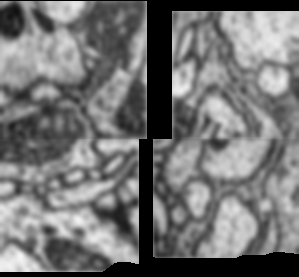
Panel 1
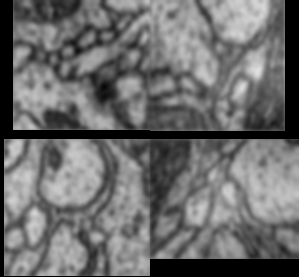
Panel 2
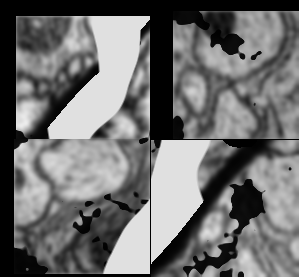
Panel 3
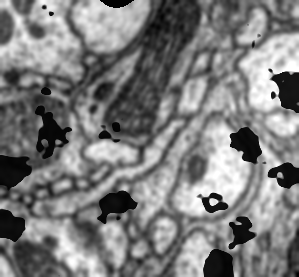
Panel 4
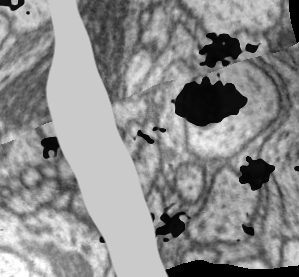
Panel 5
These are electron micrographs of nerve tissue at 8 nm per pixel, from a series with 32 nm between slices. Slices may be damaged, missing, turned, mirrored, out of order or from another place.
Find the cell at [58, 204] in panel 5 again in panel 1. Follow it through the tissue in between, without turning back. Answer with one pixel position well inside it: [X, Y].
[109, 203]

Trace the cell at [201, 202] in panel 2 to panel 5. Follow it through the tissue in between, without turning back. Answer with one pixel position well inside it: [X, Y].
[141, 63]

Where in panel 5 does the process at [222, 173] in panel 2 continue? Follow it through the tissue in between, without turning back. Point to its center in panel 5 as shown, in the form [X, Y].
[164, 17]

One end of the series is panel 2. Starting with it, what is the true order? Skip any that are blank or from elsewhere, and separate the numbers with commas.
2, 4, 1, 3, 5

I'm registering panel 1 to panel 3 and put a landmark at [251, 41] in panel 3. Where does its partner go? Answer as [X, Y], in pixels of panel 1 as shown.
[246, 141]

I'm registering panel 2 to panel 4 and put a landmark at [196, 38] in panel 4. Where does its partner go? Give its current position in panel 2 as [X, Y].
[187, 168]

